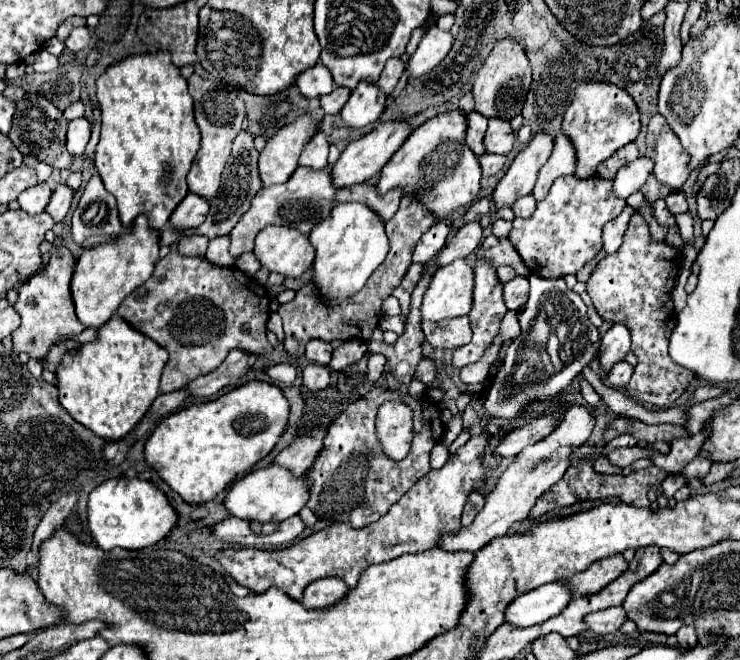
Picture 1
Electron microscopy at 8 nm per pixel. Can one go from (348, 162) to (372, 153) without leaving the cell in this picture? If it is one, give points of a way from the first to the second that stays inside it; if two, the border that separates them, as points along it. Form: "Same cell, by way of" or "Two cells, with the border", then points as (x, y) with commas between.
Same cell, by way of (360, 158)

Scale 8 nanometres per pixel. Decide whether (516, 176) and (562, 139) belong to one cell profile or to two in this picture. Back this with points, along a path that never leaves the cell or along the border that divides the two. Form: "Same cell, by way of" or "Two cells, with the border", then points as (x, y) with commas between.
Two cells, with the border (532, 193), (542, 166), (546, 164), (548, 158), (552, 155), (555, 137)

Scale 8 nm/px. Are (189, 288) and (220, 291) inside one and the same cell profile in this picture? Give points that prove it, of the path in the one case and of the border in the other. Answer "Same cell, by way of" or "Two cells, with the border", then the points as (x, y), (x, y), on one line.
Same cell, by way of (214, 294)

